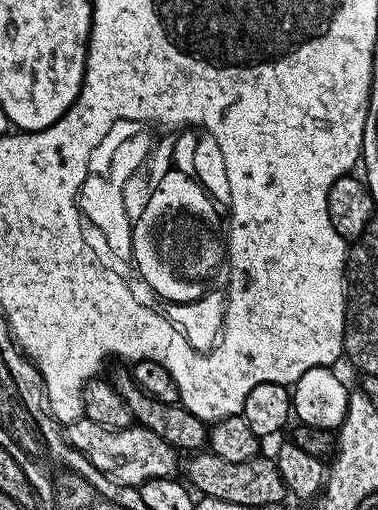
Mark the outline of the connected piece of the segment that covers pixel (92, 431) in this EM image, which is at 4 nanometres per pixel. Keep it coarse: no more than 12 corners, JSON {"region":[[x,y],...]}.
{"region":[[66,423],[67,443],[108,478],[140,487],[176,472],[149,428]]}

